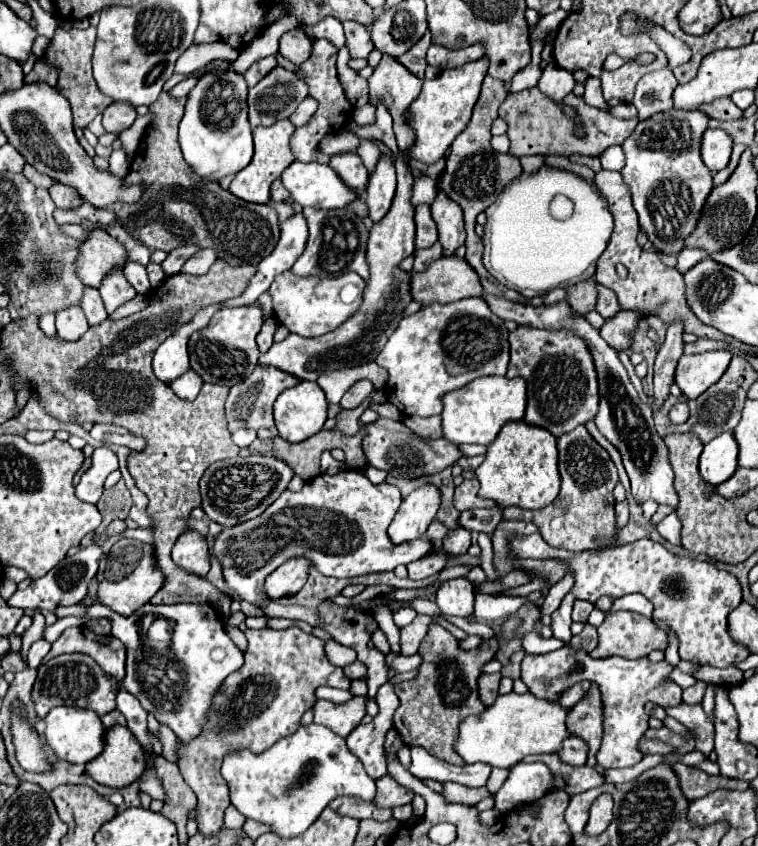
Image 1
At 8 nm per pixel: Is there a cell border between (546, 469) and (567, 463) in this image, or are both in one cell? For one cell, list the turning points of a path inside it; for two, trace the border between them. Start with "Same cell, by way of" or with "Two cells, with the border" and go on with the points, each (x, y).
Two cells, with the border (501, 508), (519, 506), (520, 508), (537, 510), (548, 506), (558, 497), (561, 478), (558, 470), (557, 437)

